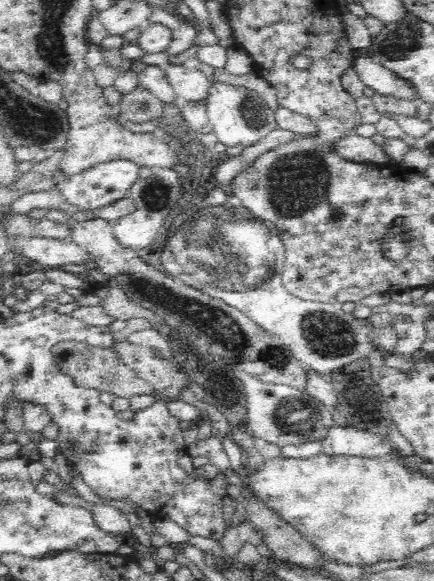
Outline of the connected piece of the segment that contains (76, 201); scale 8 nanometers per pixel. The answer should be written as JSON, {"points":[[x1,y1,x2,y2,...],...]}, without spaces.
{"points":[[128,159,107,160,105,163,95,164,86,170,71,176,67,181,63,181,57,175,55,188,66,194,65,200,71,207,77,207,79,211,88,212,103,209,107,205,113,205,115,201,129,197,131,186,139,177,140,165]]}

